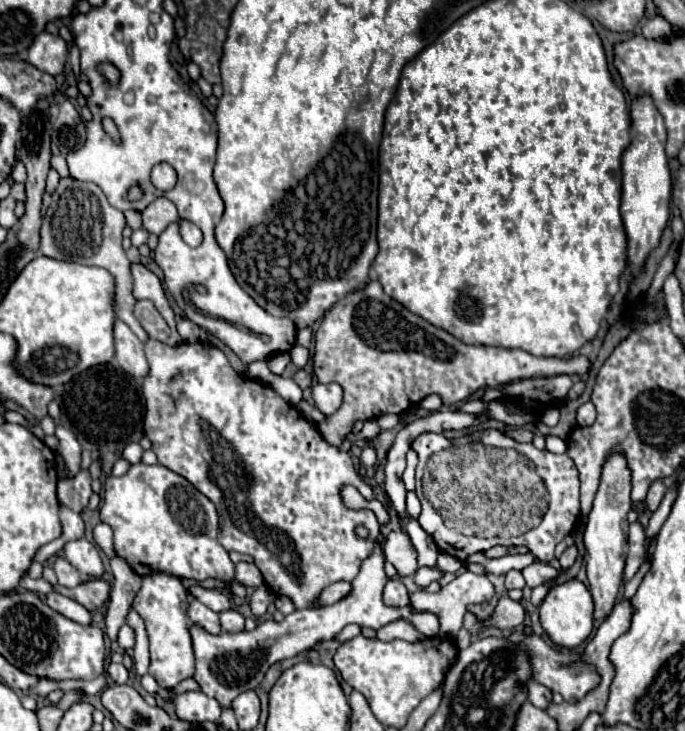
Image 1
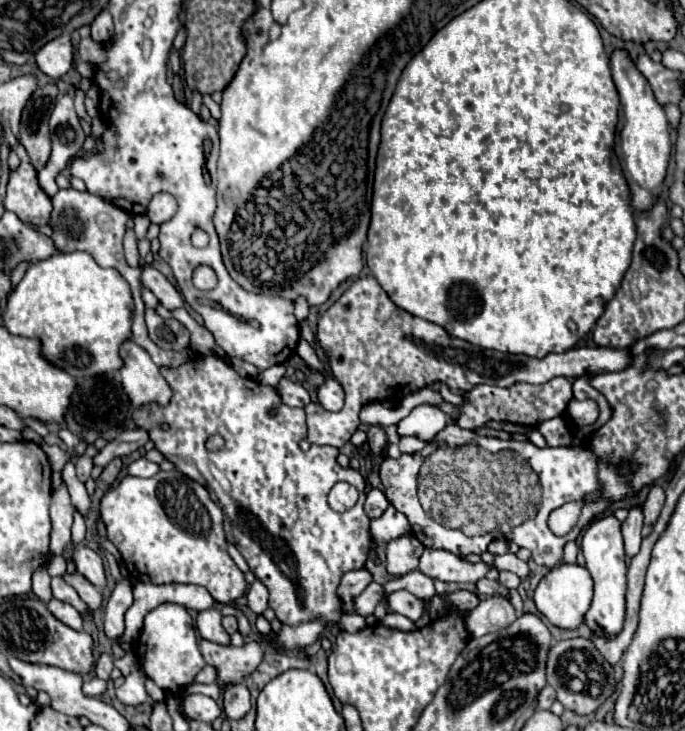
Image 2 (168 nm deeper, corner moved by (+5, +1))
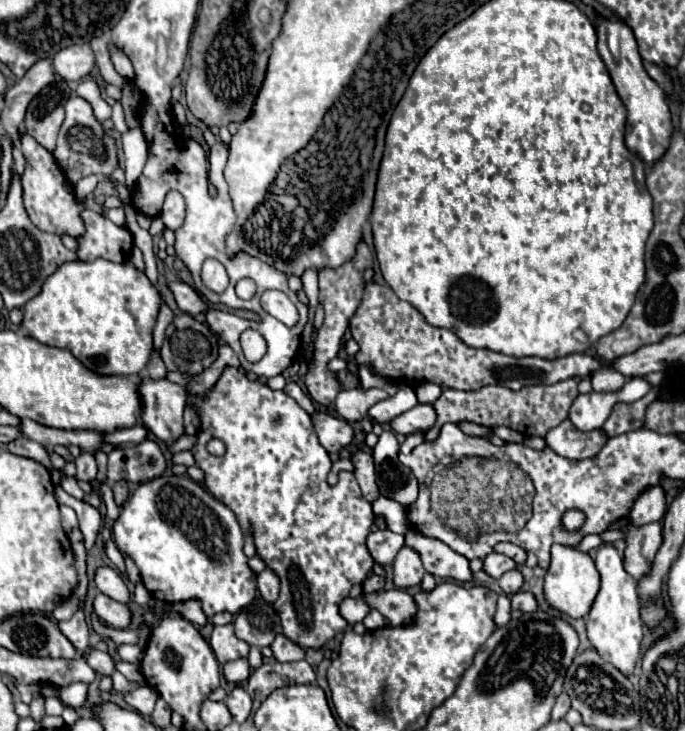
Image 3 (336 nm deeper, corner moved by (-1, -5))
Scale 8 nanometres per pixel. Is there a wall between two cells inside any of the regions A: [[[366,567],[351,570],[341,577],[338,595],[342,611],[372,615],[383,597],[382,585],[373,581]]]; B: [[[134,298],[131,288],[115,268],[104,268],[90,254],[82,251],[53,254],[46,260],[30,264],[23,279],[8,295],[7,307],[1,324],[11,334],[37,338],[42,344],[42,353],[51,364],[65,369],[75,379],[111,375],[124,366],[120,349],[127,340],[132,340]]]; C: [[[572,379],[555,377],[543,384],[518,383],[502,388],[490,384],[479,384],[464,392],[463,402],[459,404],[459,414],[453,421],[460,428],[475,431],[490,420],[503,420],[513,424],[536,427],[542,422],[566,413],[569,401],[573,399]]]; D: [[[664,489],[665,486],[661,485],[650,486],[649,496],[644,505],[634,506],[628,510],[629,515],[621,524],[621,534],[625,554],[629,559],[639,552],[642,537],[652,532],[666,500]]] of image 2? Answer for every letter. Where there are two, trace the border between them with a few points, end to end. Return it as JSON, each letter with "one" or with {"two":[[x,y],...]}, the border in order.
{"A":{"two":[[373,582],[352,600],[354,611]]},"B":"one","C":"one","D":{"two":[[642,506],[643,524],[640,532],[642,536]]}}

